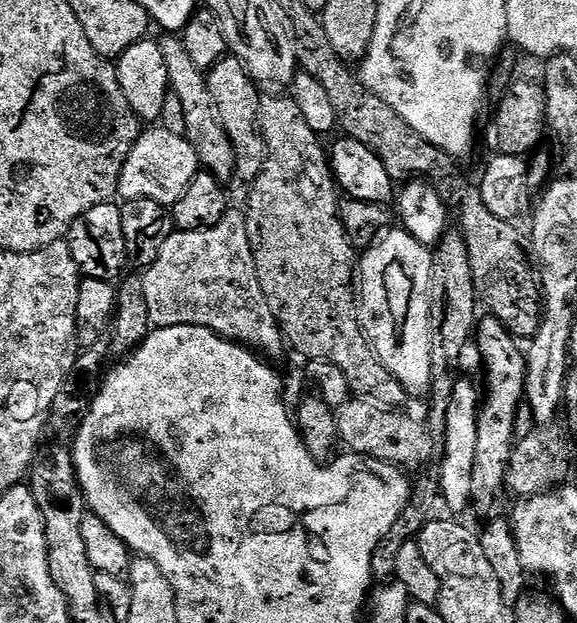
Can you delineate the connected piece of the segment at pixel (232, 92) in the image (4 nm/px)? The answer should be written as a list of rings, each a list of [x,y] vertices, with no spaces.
[[[231,54],[219,60],[213,68],[207,69],[210,94],[214,94],[214,106],[220,116],[220,128],[228,135],[227,143],[236,154],[234,176],[245,180],[250,186],[258,178],[264,165],[264,137],[260,135],[260,97],[258,85],[248,72],[248,67]]]

